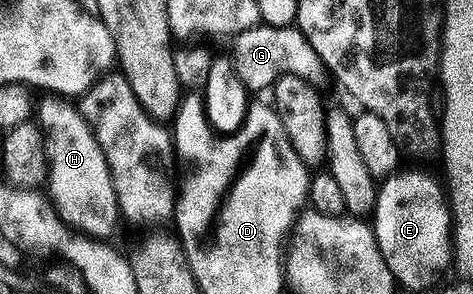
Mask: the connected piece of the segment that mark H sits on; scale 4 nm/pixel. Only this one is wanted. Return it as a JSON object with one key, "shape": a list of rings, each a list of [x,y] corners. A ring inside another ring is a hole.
{"shape":[[[48,94],[45,100],[38,104],[38,123],[44,134],[44,148],[48,151],[48,178],[46,192],[60,219],[75,231],[93,238],[108,238],[108,235],[116,228],[116,220],[121,219],[120,207],[116,204],[116,191],[112,185],[112,175],[108,169],[106,158],[96,141],[96,133],[92,125],[87,124],[80,115],[79,107],[72,108],[67,99],[57,98]]]}

